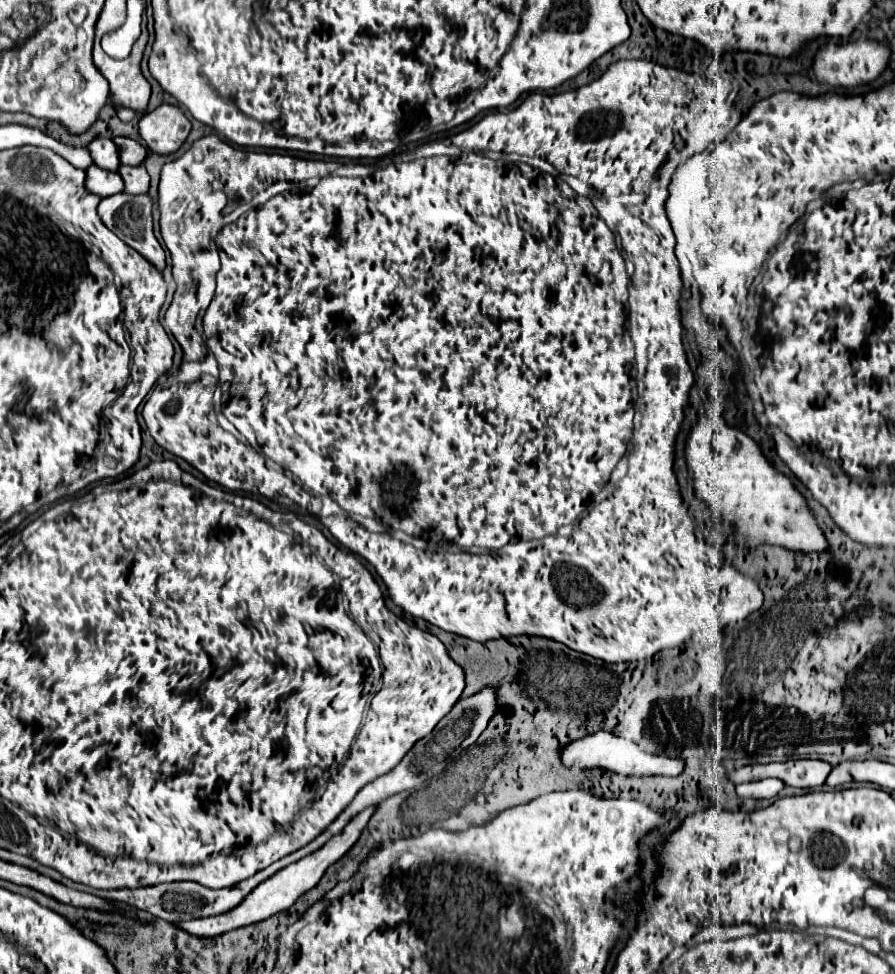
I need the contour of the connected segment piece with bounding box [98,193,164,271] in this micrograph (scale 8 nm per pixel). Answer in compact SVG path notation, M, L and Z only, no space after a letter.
M118 193L116 197L104 197L98 205L100 217L106 223L110 231L114 231L126 245L136 249L140 255L144 255L152 265L158 267L158 271L164 269L164 249L160 247L158 239L154 237L154 223L152 223L152 199L148 195L132 197L128 193Z

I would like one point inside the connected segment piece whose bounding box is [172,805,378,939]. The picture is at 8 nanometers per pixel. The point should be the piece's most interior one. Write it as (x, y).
(279, 892)

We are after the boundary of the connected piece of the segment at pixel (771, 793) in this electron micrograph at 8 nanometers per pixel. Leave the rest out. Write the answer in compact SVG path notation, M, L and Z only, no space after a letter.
M762 779L762 781L752 781L752 783L742 783L736 785L736 793L740 797L752 797L752 799L772 799L780 793L784 783L780 779Z

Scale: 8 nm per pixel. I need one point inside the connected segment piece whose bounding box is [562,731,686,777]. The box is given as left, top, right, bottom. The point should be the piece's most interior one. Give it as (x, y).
(604, 750)

